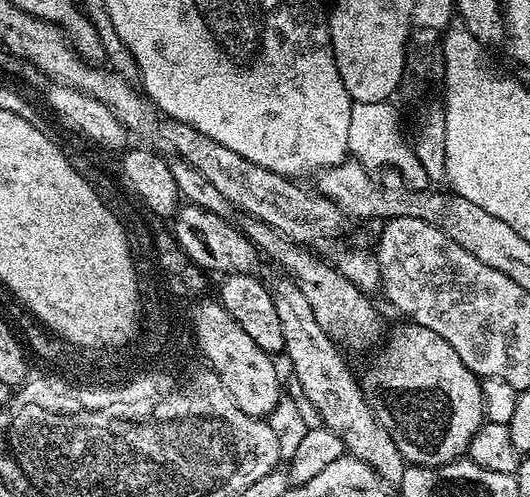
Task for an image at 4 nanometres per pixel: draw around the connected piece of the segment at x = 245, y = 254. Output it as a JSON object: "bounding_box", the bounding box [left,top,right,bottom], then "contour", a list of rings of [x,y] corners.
{"bounding_box":[171,204,259,274],"contour":[[[185,204],[178,207],[175,219],[172,221],[171,231],[177,237],[179,246],[193,259],[206,273],[221,272],[232,274],[235,272],[252,273],[253,267],[259,259],[259,252],[248,237],[235,225],[228,224],[226,217],[203,210],[194,204]]]}

